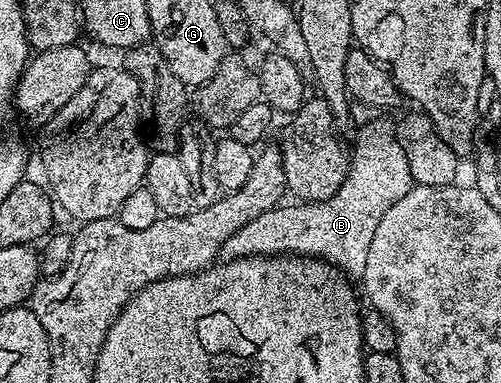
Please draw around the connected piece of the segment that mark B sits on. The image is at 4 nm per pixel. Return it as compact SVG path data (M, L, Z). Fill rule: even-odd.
M373 118L361 131L356 131L356 136L348 155L349 171L331 200L293 204L297 206L281 204L263 212L226 240L220 257L227 262L256 254L287 253L321 258L345 271L350 279L360 279L363 268L367 268L367 248L371 248L379 220L383 220L391 204L407 196L415 183L411 168L407 168L407 156L397 139L394 119Z

